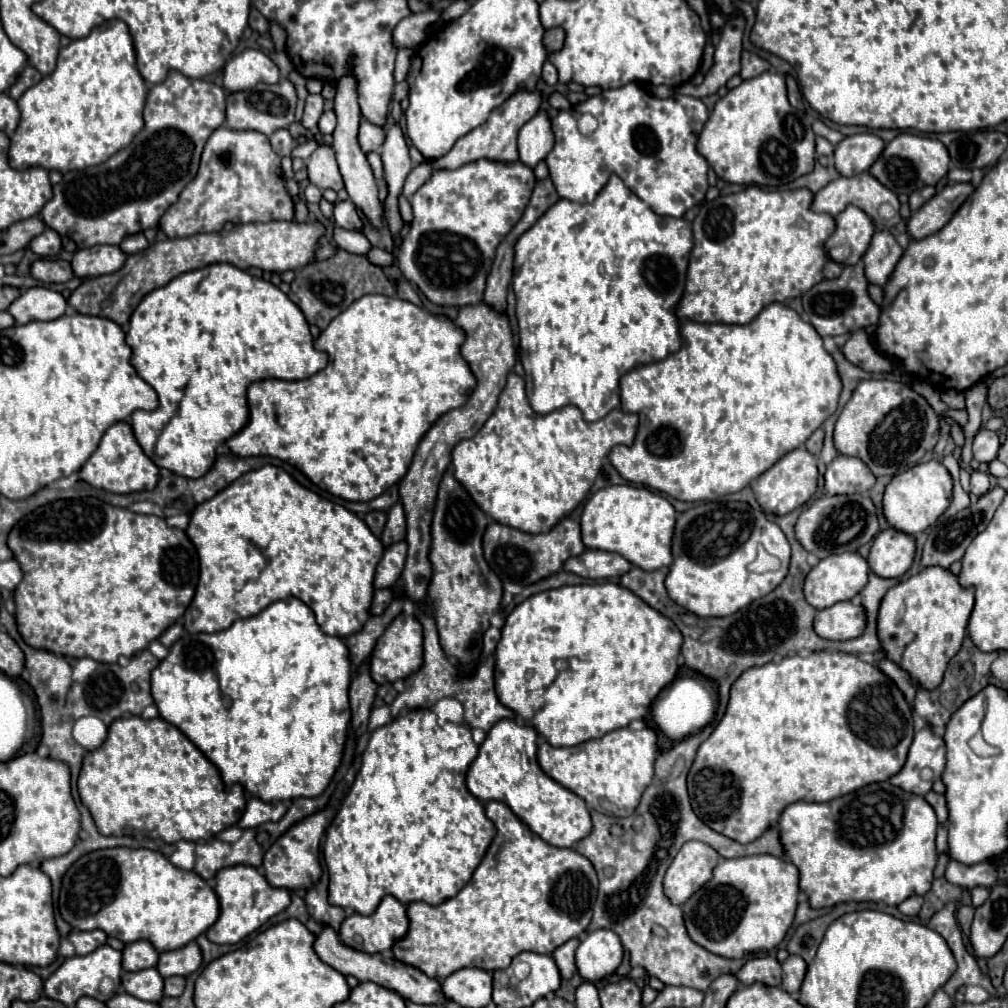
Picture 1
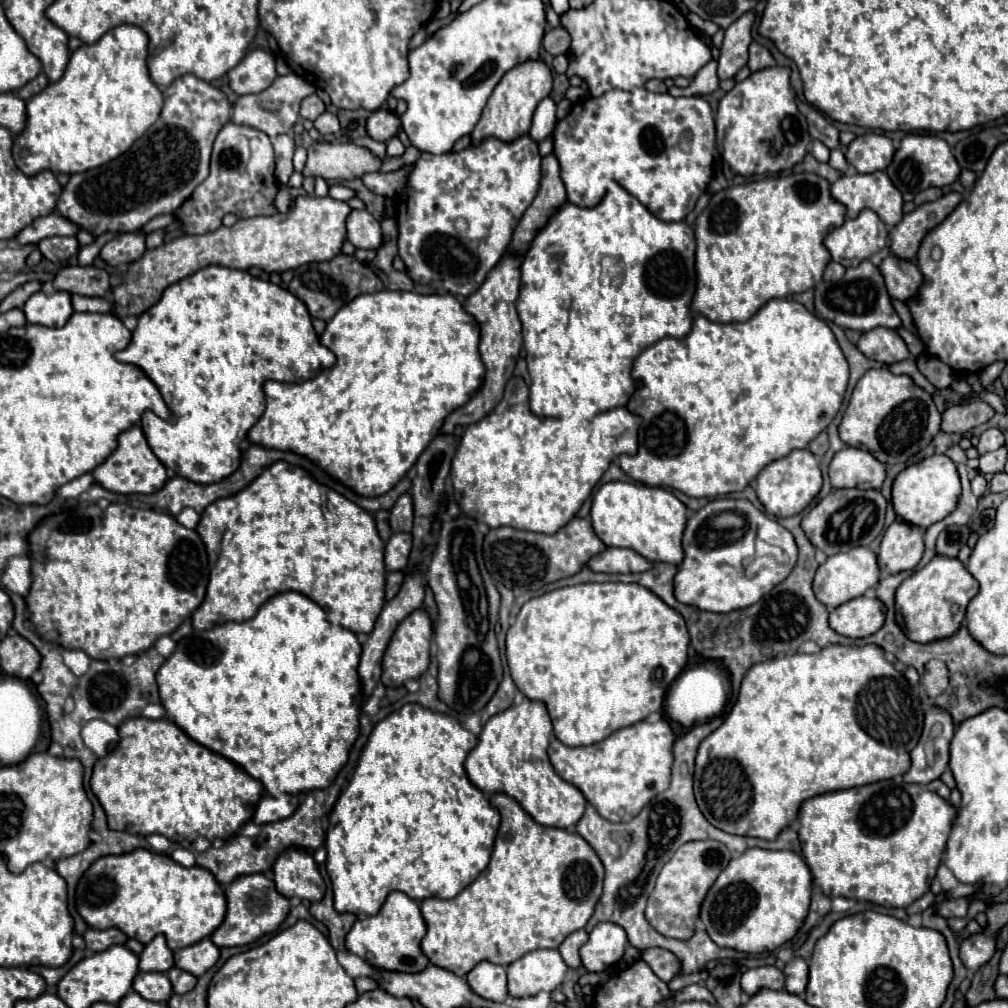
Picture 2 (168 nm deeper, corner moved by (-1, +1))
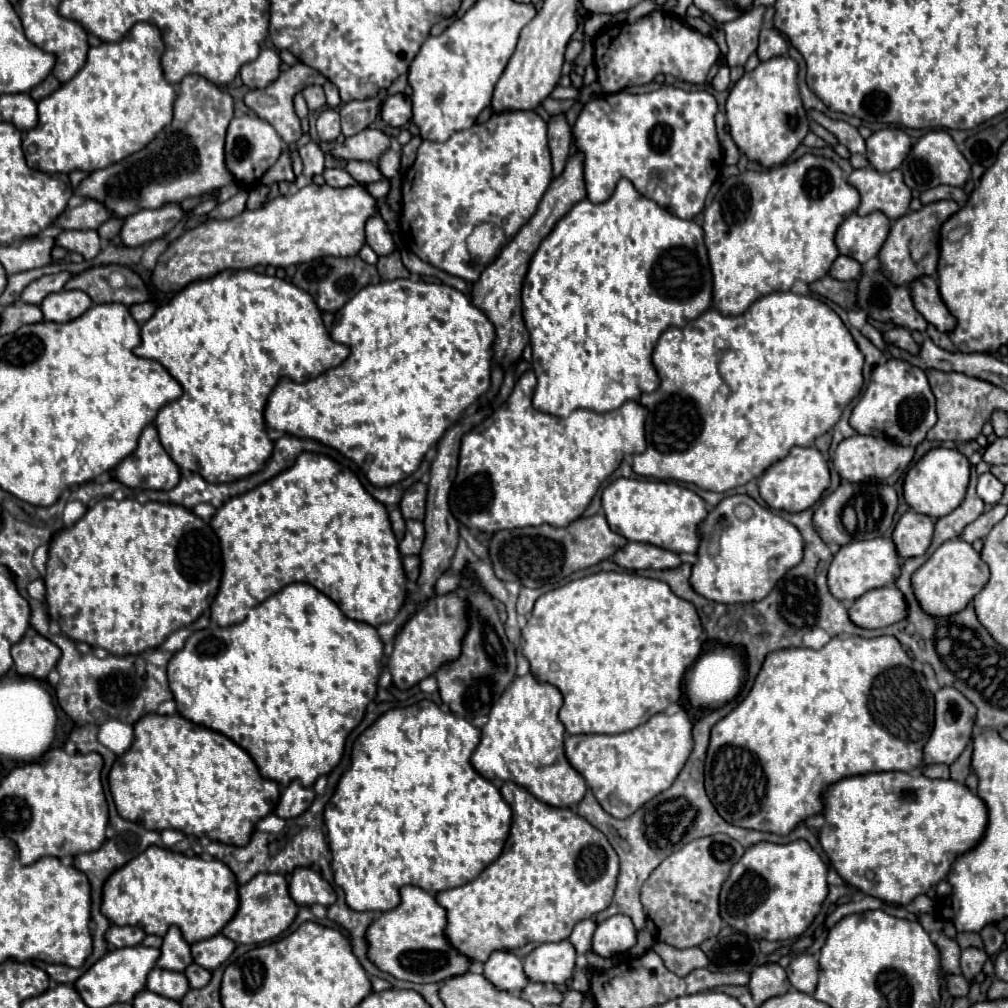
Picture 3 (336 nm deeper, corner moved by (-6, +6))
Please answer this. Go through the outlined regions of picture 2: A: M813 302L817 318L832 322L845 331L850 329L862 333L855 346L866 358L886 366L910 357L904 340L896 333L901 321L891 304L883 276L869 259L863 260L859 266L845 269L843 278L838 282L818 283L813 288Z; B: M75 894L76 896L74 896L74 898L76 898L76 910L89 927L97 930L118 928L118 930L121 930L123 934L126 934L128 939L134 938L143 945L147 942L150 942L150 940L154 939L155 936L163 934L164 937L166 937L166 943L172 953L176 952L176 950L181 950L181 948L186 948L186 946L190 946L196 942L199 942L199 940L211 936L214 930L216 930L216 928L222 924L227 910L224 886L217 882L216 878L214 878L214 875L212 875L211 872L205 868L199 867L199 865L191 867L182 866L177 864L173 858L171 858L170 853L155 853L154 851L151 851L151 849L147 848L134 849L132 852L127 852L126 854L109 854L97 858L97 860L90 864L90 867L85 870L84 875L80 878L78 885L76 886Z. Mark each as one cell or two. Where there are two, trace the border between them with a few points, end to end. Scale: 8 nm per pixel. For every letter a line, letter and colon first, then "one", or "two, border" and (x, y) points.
A: two, border (895, 329), (876, 326), (862, 333)
B: one

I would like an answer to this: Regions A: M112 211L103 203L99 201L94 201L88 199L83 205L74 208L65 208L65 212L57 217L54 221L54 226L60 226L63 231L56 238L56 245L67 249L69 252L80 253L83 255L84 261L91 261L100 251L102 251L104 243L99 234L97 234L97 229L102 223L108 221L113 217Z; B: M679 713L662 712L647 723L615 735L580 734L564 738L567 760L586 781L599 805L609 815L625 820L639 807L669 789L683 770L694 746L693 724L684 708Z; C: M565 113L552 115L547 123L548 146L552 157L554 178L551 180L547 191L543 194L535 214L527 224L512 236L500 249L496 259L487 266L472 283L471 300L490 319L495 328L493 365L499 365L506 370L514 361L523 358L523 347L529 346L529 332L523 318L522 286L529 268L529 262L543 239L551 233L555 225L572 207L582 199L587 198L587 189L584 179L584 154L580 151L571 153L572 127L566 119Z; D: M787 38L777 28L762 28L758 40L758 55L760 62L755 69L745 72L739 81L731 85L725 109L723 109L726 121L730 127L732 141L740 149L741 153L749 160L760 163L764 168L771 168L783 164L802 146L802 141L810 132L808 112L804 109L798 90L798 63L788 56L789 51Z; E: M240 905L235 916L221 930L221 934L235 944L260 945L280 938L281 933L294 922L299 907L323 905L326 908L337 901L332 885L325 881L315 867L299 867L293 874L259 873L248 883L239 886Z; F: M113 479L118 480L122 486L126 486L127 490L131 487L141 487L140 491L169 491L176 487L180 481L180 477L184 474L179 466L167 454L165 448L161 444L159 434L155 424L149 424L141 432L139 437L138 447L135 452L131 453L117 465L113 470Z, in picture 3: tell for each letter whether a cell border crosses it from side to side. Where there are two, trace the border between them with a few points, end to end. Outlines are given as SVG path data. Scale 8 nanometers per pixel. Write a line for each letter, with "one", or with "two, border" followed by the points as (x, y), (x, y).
A: two, border (63, 230), (80, 229), (96, 230)
B: one
C: two, border (569, 155), (565, 160), (562, 170), (554, 177)
D: two, border (787, 55), (772, 56), (760, 62)
E: two, border (287, 876), (288, 892), (291, 898), (300, 906)
F: one

